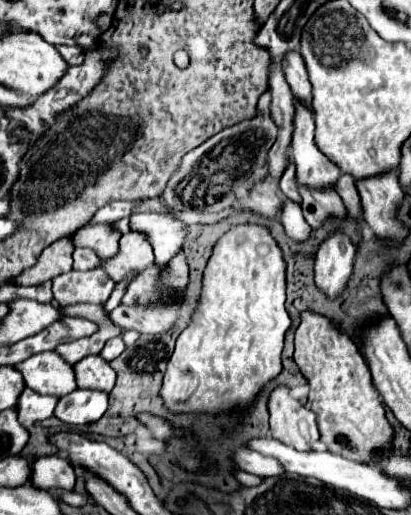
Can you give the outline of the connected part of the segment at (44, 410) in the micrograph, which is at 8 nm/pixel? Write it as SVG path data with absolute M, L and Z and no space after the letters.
M25 388L17 402L17 418L19 418L21 426L27 428L27 426L33 426L35 422L51 418L55 406L57 406L57 398L41 396L41 394Z

